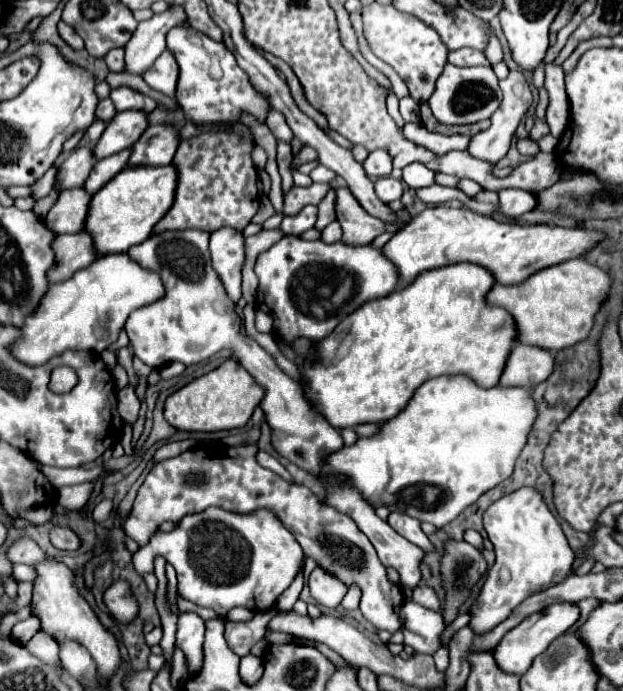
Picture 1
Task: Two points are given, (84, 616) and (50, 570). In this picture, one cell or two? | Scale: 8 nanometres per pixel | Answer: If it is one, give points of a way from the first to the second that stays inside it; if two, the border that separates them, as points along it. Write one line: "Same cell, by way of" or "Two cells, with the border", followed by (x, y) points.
Same cell, by way of (60, 598)

